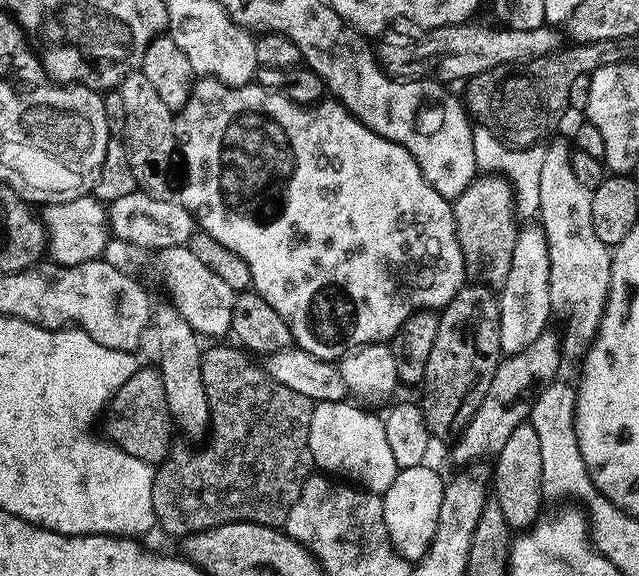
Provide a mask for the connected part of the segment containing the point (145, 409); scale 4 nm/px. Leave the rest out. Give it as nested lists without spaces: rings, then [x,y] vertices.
[[[139,367],[119,386],[112,400],[107,405],[107,417],[105,428],[108,439],[121,445],[124,452],[131,454],[154,466],[164,464],[169,456],[175,441],[175,425],[169,416],[167,406],[167,394],[163,394],[163,374],[160,367]]]

